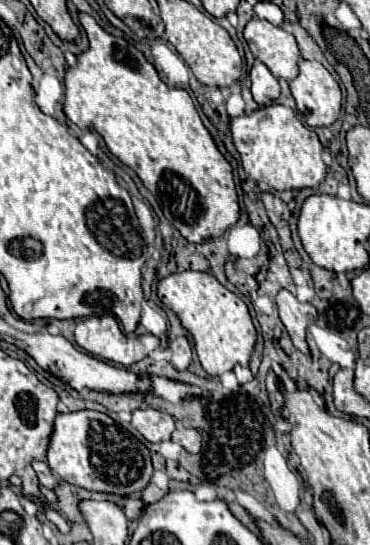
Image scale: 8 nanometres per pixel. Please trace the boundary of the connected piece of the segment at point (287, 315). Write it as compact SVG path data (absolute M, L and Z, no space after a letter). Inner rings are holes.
M279 290L275 296L275 302L279 308L279 318L285 324L293 344L301 352L311 354L305 342L305 332L307 332L307 326L313 320L317 320L317 310L309 302L299 302L289 290Z

